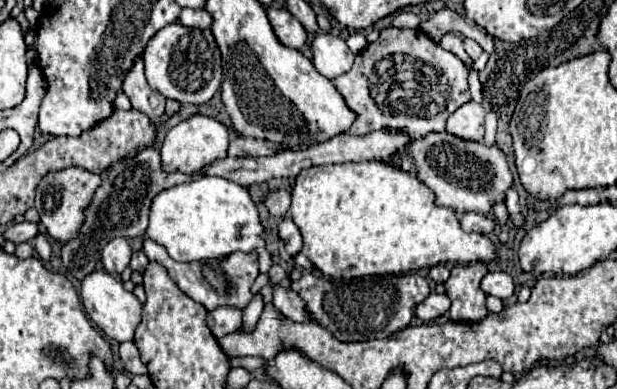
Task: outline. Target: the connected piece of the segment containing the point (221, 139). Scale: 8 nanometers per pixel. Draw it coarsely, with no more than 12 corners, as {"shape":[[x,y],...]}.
{"shape":[[196,113],[162,143],[166,171],[192,173],[224,159],[228,129]]}

